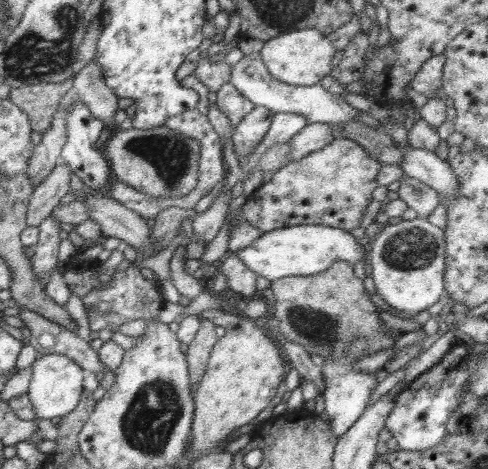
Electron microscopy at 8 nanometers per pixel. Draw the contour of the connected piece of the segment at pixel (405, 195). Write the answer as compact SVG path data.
M406 177L397 193L408 208L414 209L419 217L428 217L441 204L434 189L426 187L420 180Z

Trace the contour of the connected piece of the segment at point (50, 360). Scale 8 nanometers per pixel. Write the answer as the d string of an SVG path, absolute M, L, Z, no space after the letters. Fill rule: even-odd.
M48 353L37 355L32 365L32 379L27 395L36 417L52 419L72 412L80 402L86 371L68 356Z

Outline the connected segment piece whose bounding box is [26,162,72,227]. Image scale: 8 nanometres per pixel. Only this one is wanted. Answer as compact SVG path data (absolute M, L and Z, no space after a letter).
M61 162L44 182L33 189L26 214L27 226L37 227L53 215L54 208L61 204L62 198L72 192L70 175L68 166Z

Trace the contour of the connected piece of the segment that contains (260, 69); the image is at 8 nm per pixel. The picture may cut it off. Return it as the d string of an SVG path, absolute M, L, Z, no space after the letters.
M260 52L244 55L234 66L231 66L230 74L229 82L255 106L263 106L275 113L300 114L306 118L307 124L328 123L333 125L358 121L358 110L341 96L324 89L320 83L312 86L294 86L276 80L262 62Z

